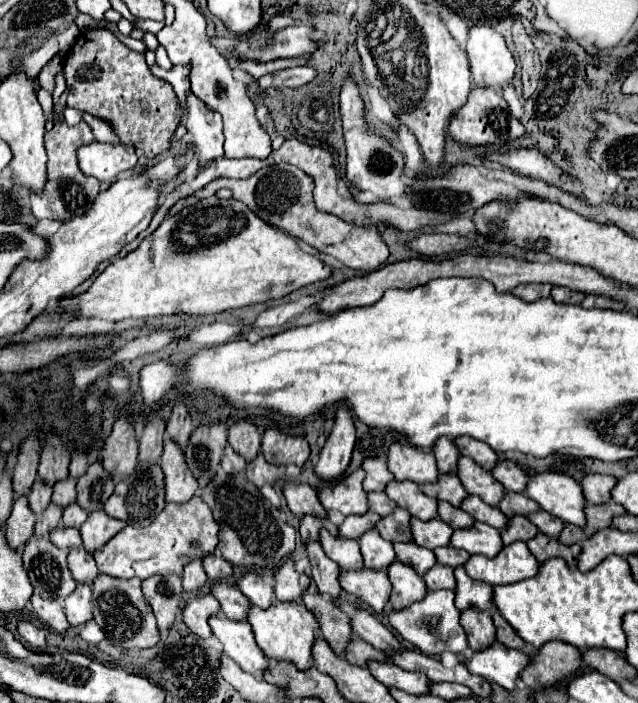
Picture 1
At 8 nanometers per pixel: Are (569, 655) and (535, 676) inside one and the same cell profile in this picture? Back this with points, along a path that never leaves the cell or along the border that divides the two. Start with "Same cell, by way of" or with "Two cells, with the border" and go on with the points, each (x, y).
Same cell, by way of (561, 666)

